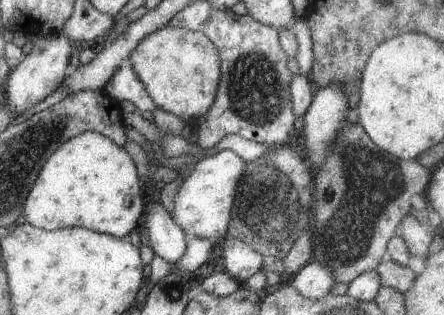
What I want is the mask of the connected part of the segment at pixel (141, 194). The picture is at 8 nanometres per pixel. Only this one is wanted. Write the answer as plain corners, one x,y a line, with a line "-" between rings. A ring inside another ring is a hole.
87,131
68,139
46,160
25,198
21,221
44,231
81,227
126,239
132,230
138,230
138,220
142,218
145,210
148,192
146,181
138,176
136,166
128,152
102,134

